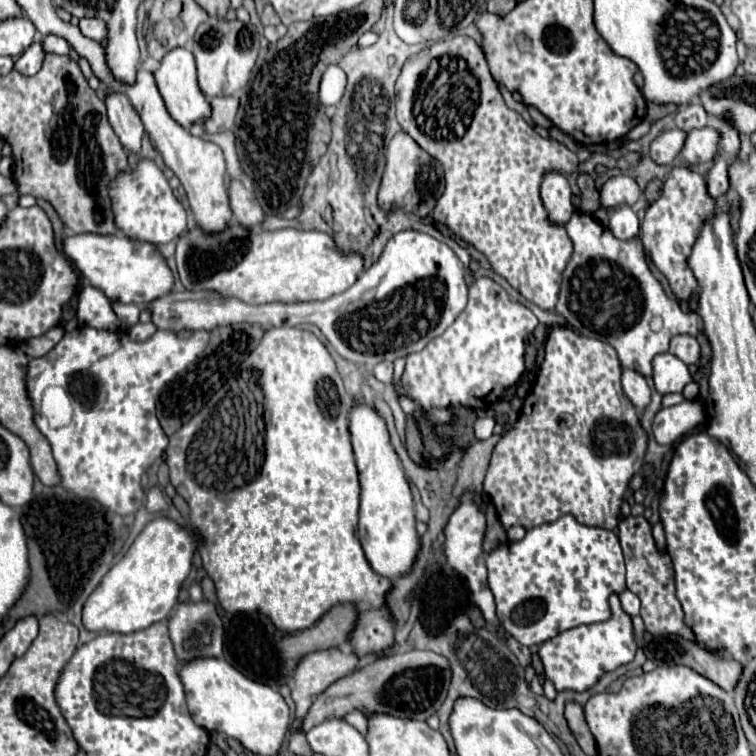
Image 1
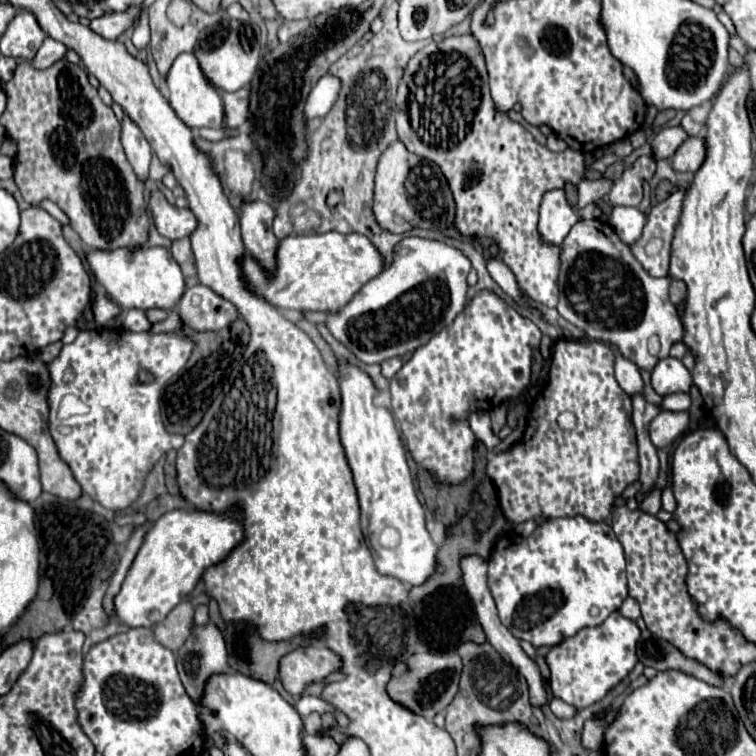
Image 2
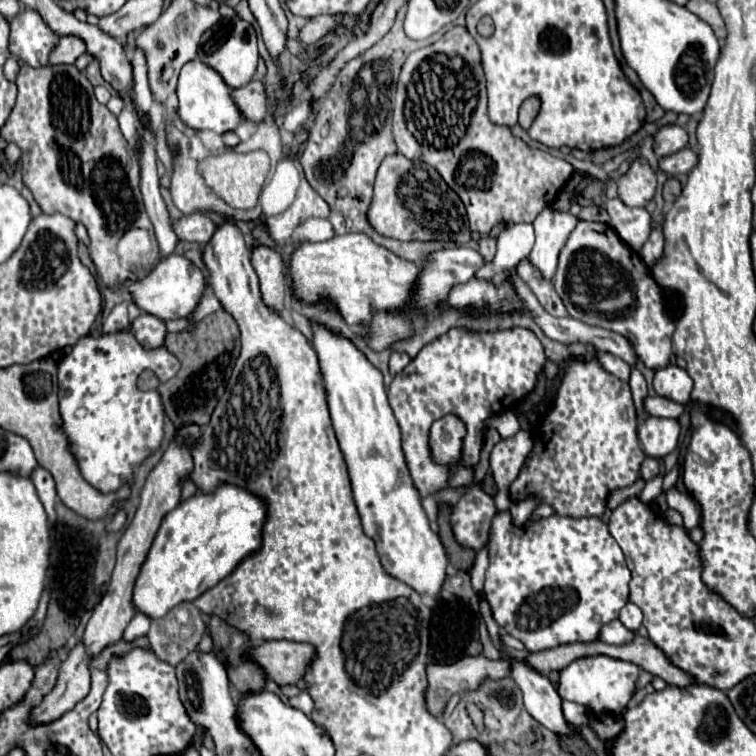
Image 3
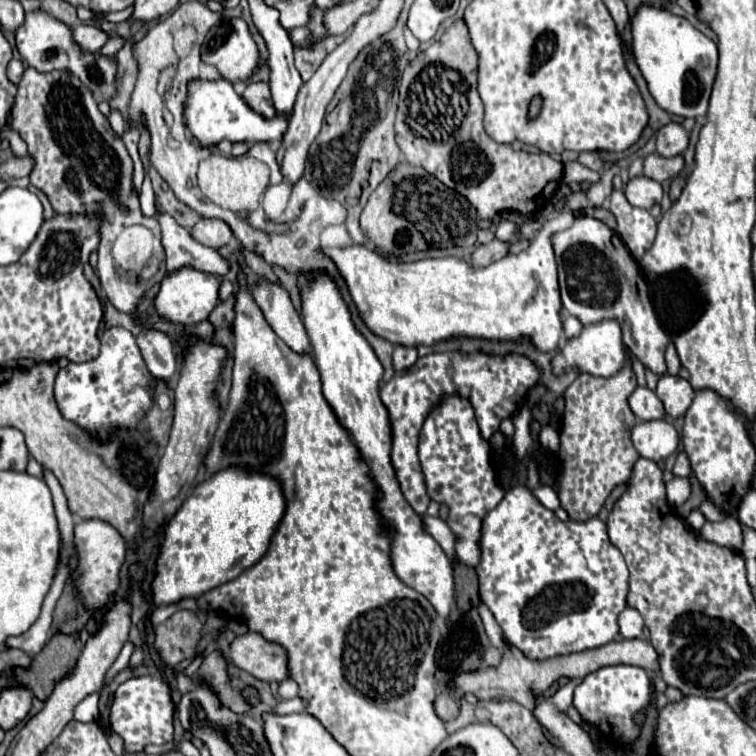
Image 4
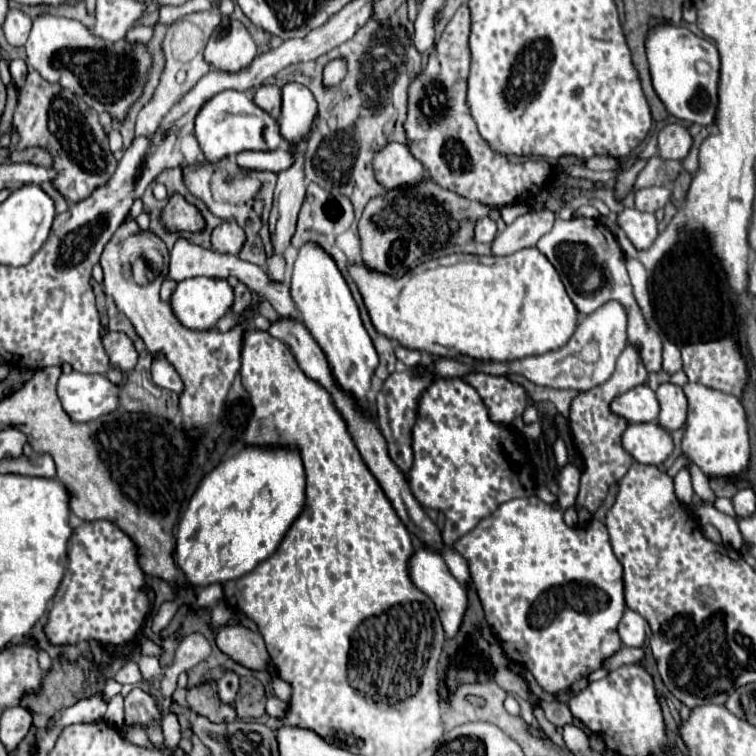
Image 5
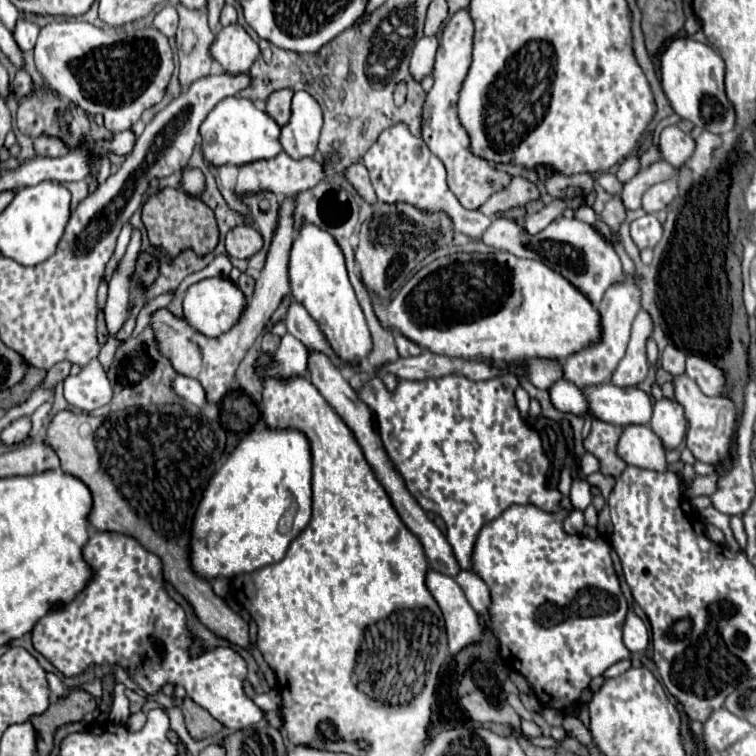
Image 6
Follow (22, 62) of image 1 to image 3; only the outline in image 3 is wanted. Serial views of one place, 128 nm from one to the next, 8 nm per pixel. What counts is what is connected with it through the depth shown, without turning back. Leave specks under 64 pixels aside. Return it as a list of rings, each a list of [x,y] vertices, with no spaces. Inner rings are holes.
[[[62,36],[56,44],[56,48],[52,48],[52,56],[50,56],[50,64],[74,64],[76,58],[80,54],[84,54],[86,48],[82,44],[80,38],[76,36]]]

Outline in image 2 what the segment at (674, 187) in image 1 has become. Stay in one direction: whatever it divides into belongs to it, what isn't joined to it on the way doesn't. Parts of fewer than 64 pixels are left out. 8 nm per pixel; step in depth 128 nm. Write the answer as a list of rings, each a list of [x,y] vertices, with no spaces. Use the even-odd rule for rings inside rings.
[[[676,188],[666,200],[658,202],[644,226],[642,238],[632,244],[632,254],[644,266],[650,276],[666,276],[670,264],[670,248],[676,224],[680,222],[682,202],[686,196],[686,188]],[[674,280],[670,286],[670,300],[674,304],[682,304],[686,298],[686,284],[682,280]]]

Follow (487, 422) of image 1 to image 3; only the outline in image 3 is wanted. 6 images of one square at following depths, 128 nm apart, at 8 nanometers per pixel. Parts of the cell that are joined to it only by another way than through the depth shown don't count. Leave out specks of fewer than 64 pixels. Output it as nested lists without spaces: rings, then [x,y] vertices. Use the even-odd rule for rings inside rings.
[[[520,430],[516,436],[500,440],[490,452],[490,468],[498,486],[498,494],[494,496],[496,512],[504,512],[510,508],[508,486],[518,476],[528,452],[532,450],[532,438],[528,432]]]

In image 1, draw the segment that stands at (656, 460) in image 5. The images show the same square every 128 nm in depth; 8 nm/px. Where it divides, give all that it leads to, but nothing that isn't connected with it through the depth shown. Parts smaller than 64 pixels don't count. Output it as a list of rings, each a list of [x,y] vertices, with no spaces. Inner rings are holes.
[[[684,400],[676,406],[662,408],[652,424],[654,438],[658,444],[674,444],[684,434],[694,430],[704,420],[702,400]]]

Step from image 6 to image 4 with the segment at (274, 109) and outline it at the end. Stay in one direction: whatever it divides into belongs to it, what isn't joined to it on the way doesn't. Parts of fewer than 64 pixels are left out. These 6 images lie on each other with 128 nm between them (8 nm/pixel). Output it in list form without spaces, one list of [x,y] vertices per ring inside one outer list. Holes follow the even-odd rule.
[[[266,82],[248,84],[246,90],[242,92],[242,98],[246,100],[246,104],[254,112],[260,112],[260,116],[264,116],[266,120],[276,116],[276,110],[274,110],[274,104],[272,104],[272,96],[270,96],[270,86]]]

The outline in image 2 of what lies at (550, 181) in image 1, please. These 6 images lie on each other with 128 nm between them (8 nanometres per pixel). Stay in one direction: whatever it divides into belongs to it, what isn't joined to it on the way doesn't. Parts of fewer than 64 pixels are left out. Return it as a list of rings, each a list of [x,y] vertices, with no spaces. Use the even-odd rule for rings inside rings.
[[[548,190],[542,198],[540,206],[540,222],[538,230],[542,238],[550,244],[562,244],[568,236],[570,228],[578,222],[578,214],[572,210],[572,206],[566,200],[564,190]]]

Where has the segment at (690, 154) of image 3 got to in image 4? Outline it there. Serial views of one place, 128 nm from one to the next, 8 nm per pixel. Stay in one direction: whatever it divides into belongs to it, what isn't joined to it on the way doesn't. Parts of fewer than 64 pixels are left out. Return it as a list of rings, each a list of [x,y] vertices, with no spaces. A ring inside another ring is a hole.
[[[650,154],[646,156],[644,162],[644,176],[662,182],[668,178],[678,176],[678,172],[684,168],[684,158],[682,156],[674,156],[674,158],[662,158],[658,154]]]

